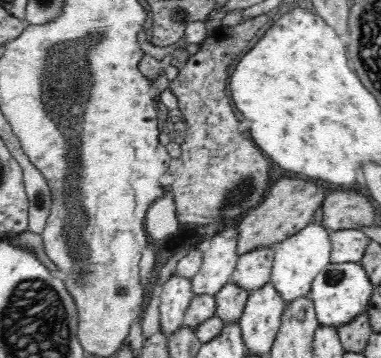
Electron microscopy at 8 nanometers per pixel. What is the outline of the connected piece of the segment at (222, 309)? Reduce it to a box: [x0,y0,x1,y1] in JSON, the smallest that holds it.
[214,283,250,324]

